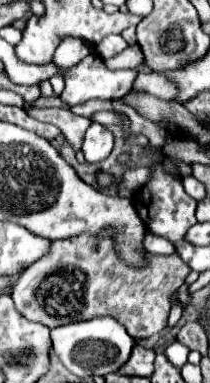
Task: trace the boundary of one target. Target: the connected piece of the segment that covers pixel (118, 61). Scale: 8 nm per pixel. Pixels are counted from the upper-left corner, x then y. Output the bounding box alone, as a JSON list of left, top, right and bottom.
[103,45,143,71]

